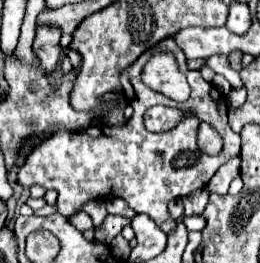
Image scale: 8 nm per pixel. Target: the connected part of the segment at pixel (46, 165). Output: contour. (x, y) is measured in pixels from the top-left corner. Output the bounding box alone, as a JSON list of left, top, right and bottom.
[18,37,240,233]

